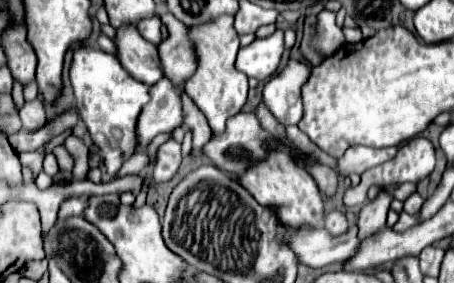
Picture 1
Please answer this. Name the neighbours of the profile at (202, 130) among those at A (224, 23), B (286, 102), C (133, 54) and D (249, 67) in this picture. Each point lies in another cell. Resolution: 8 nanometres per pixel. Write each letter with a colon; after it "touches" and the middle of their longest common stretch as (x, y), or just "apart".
A: touches (200, 111)
B: apart
C: apart
D: apart

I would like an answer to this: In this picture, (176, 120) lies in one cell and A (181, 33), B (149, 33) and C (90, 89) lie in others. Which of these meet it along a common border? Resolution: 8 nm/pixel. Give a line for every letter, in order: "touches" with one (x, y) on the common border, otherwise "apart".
A: touches (173, 80)
B: apart
C: touches (137, 119)

